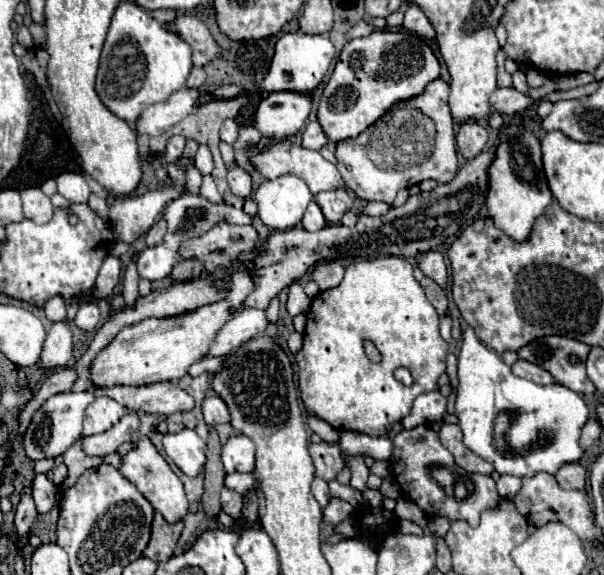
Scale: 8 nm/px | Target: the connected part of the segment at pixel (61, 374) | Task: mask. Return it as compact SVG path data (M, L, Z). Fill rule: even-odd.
M58 368L54 370L46 380L44 384L40 386L40 390L34 394L34 398L28 402L28 406L22 410L20 414L20 434L26 432L28 424L30 424L30 418L32 414L54 394L60 394L60 392L68 392L76 382L76 370L74 368Z

